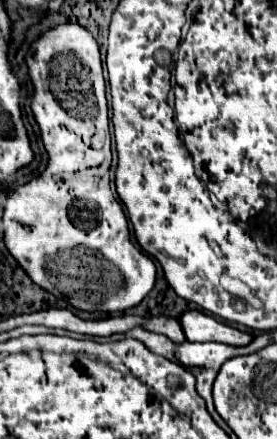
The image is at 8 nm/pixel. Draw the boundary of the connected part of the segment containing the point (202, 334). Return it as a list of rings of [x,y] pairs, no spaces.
[[[187,311],[179,317],[179,321],[183,325],[187,341],[201,341],[201,343],[217,341],[217,343],[241,347],[255,339],[251,333],[233,329],[201,311]]]

